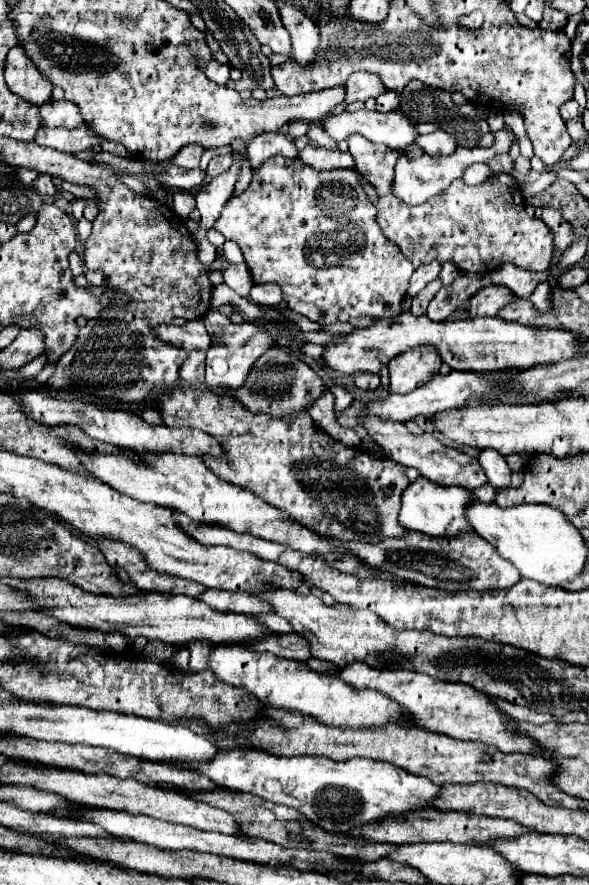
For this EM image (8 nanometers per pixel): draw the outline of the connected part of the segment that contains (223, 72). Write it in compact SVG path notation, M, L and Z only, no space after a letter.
M216 59L202 61L202 73L206 73L206 77L210 77L210 81L214 81L218 85L226 85L226 81L230 79L230 65L220 63Z

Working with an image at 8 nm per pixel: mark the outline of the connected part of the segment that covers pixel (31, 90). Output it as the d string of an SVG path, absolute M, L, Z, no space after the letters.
M20 45L10 49L6 57L6 83L12 93L34 105L42 105L52 97L52 83L38 71L34 61L26 57Z

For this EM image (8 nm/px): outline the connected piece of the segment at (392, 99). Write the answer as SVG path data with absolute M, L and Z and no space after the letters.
M388 91L376 98L375 110L381 113L386 113L399 108L399 105L399 95L394 91Z

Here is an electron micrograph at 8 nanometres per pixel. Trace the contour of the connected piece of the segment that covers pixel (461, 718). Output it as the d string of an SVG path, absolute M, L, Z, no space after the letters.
M350 663L342 671L334 673L334 677L342 677L348 685L354 685L356 689L378 689L382 695L390 697L392 701L398 701L414 721L418 721L420 729L444 733L454 739L462 741L480 741L488 747L496 747L500 751L520 751L520 753L534 753L538 751L534 747L534 741L528 741L528 737L514 735L504 723L506 715L488 699L486 693L476 691L470 685L464 683L448 683L438 681L430 675L416 673L416 671L390 671L390 669L372 669L366 663Z

